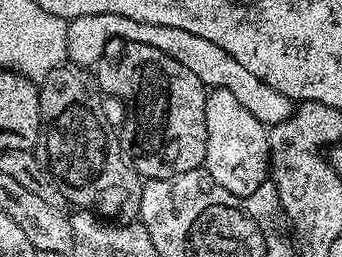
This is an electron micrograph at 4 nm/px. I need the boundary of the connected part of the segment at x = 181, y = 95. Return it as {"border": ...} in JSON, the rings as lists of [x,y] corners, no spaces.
{"border":[[[123,38],[108,40],[96,67],[98,84],[103,95],[115,94],[126,105],[126,123],[120,126],[120,141],[123,151],[143,179],[175,178],[184,172],[199,169],[206,160],[206,95],[207,87],[192,76],[180,60],[172,60],[160,48],[148,44],[129,42]]]}

